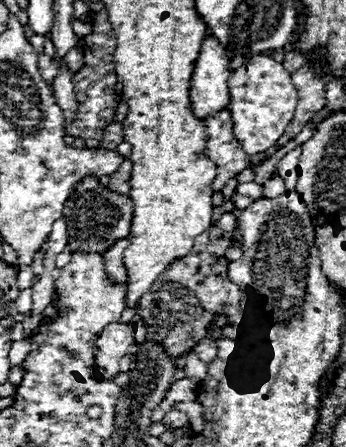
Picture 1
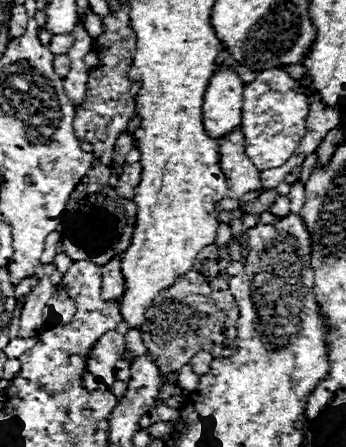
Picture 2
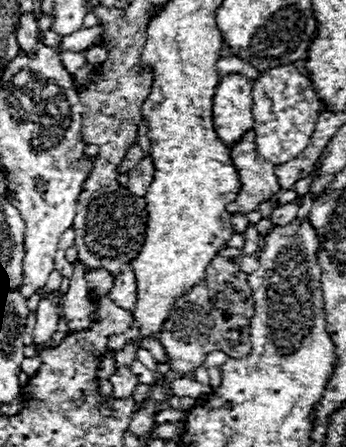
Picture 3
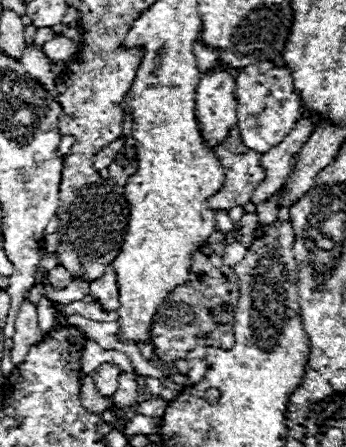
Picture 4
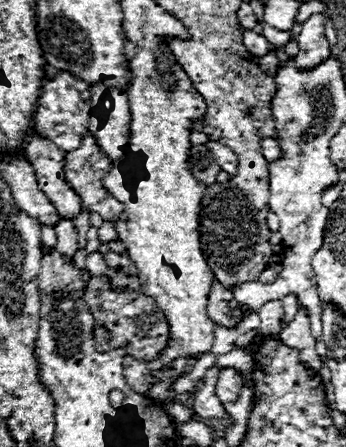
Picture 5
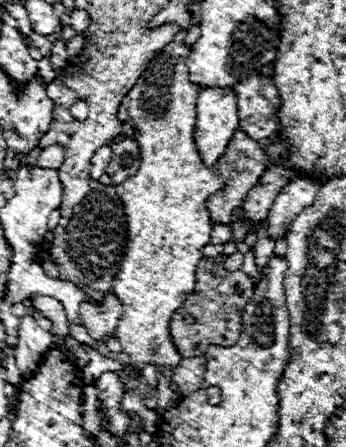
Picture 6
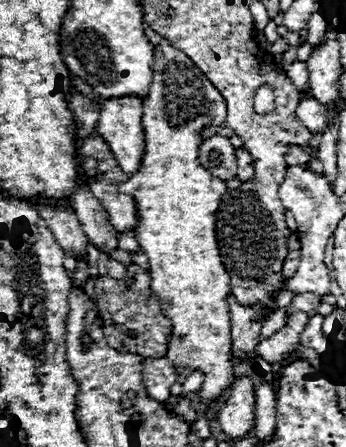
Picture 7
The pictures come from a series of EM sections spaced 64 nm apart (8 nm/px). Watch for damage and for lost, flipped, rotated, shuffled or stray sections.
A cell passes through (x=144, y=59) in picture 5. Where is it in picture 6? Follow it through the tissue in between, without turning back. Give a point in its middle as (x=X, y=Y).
(x=168, y=224)

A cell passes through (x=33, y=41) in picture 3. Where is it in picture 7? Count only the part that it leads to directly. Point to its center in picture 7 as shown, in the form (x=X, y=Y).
(x=323, y=66)

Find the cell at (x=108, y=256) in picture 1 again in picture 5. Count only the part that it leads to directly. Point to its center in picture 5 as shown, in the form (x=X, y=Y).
(x=217, y=308)

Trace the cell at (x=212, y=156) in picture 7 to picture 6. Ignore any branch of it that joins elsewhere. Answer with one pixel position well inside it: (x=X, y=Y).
(x=125, y=162)

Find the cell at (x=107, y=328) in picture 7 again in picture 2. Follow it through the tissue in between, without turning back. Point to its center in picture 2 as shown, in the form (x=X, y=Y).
(x=199, y=313)

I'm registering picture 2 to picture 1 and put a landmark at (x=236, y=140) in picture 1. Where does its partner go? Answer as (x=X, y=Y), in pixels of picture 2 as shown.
(x=245, y=154)

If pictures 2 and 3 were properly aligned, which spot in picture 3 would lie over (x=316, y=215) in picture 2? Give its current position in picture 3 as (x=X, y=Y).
(x=329, y=210)

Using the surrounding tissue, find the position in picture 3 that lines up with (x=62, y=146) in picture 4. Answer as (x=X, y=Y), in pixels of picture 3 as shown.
(x=79, y=156)

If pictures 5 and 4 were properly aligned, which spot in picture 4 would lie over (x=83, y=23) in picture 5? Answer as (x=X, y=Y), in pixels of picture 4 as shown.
(x=238, y=18)

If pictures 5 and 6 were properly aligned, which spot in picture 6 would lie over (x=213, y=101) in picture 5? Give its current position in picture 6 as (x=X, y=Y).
(x=114, y=103)

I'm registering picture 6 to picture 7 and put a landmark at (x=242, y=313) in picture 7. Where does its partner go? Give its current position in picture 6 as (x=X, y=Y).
(x=104, y=319)

